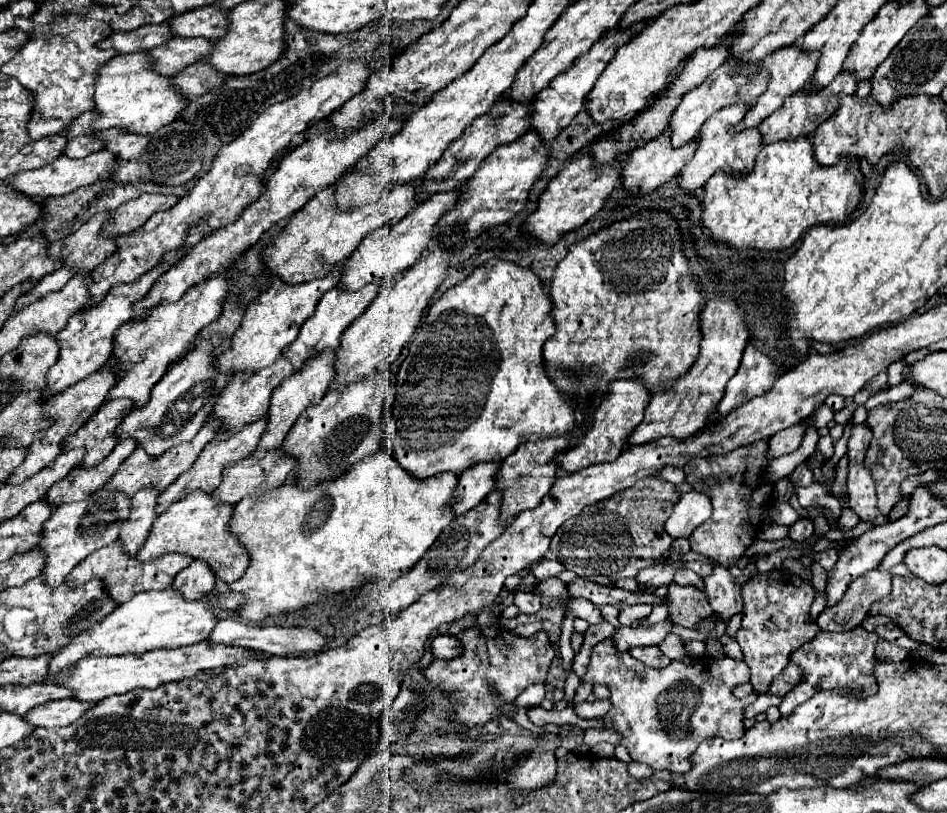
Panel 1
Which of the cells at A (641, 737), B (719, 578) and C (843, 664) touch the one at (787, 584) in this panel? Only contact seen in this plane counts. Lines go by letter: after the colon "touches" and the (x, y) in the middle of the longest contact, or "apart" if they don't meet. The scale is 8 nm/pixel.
A: touches (748, 668)
B: touches (741, 598)
C: touches (803, 644)

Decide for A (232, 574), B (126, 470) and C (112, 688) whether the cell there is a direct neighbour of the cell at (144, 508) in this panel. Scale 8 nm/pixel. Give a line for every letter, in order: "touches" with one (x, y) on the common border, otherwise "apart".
A: touches (148, 535)
B: touches (144, 487)
C: apart

